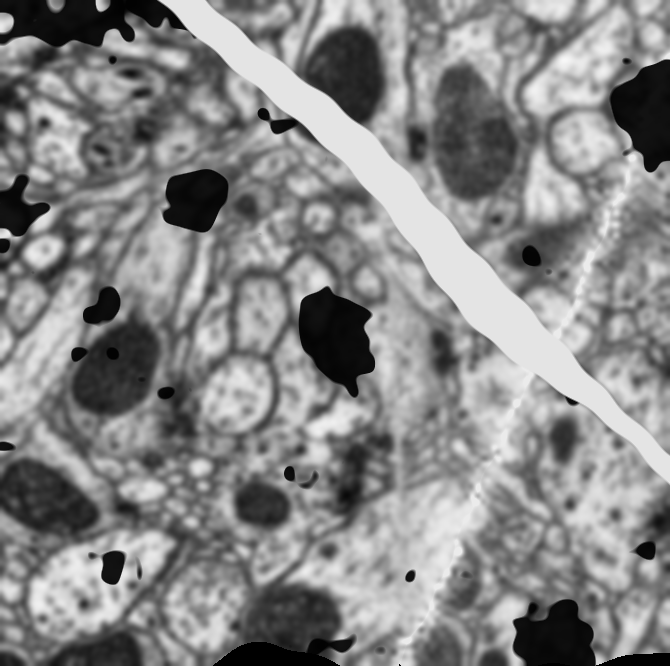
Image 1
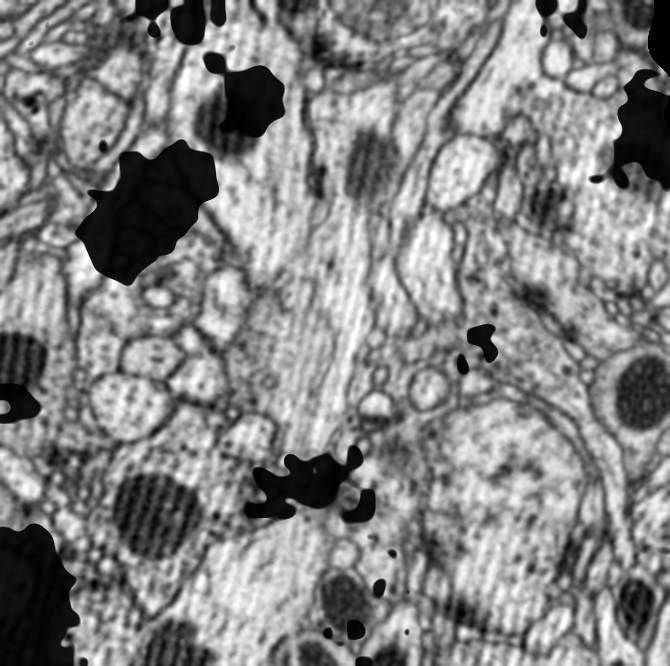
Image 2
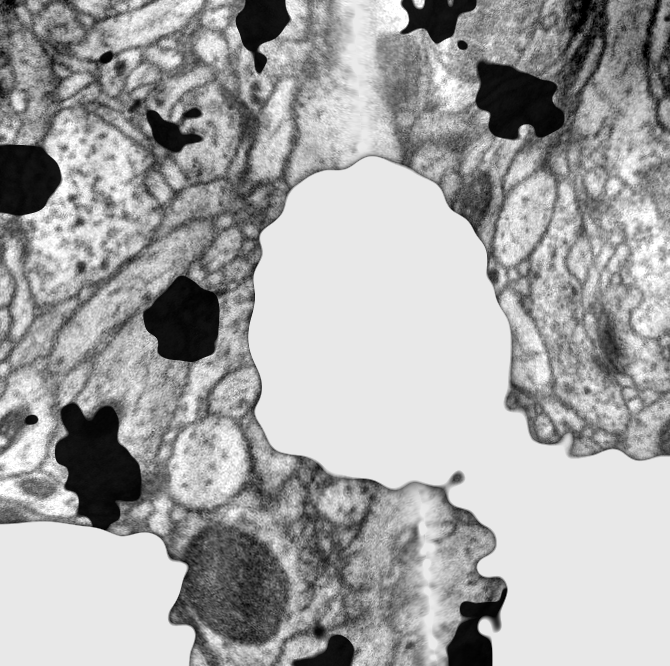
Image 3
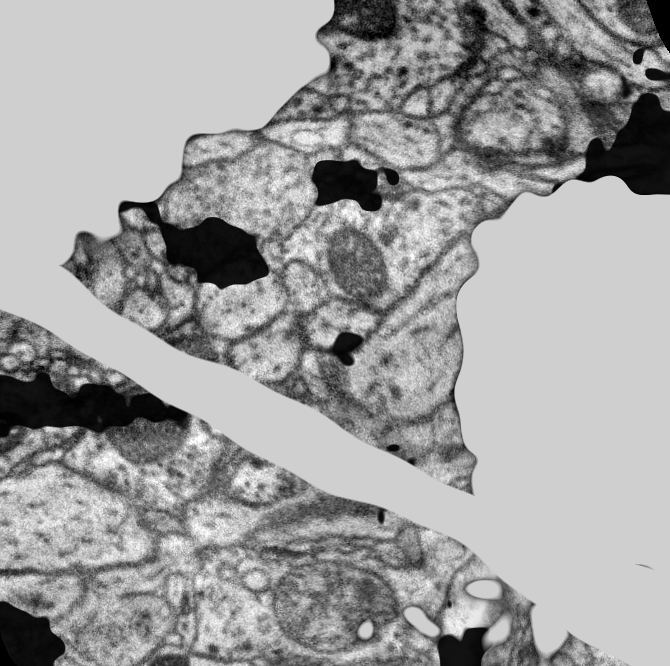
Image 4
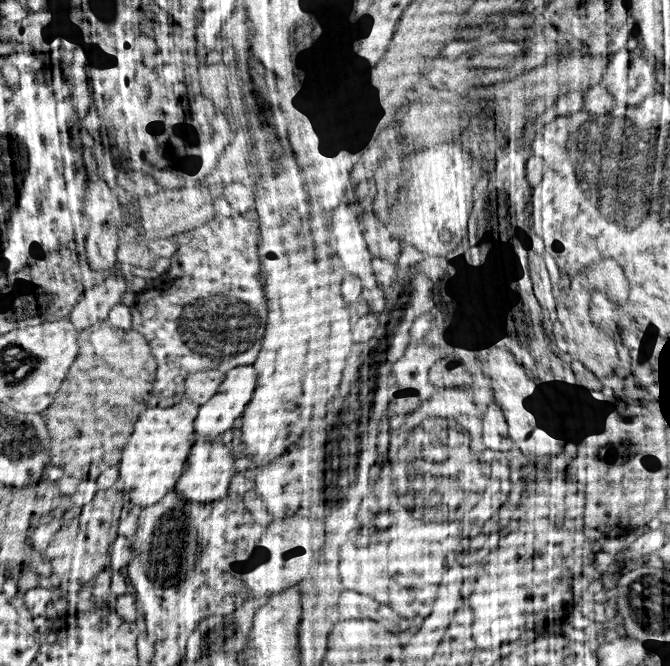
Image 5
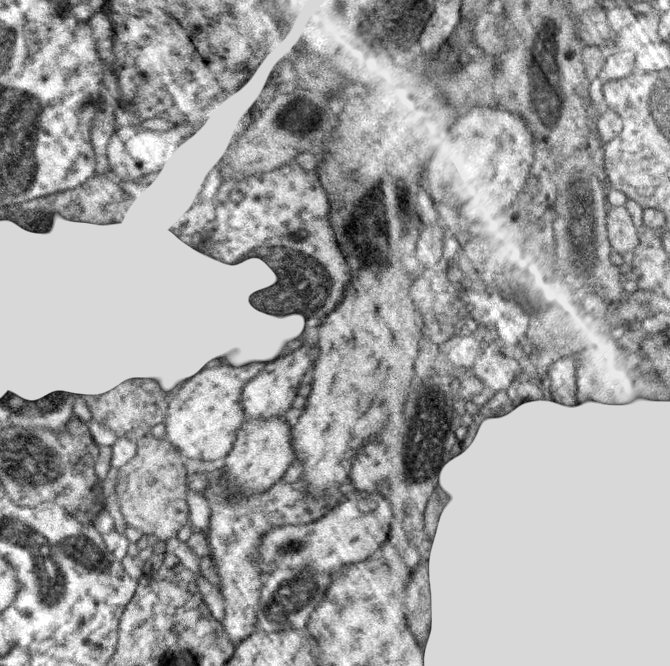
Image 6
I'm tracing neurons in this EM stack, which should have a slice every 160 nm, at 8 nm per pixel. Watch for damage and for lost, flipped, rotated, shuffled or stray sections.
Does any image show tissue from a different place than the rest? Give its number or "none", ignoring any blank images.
none

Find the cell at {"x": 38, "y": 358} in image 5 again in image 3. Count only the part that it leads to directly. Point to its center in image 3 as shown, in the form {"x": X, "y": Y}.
{"x": 11, "y": 448}

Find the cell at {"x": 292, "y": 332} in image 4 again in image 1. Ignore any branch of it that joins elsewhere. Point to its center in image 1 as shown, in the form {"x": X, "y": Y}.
{"x": 310, "y": 283}

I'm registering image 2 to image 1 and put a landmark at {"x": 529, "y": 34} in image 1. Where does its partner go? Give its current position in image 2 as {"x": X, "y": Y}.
{"x": 437, "y": 71}

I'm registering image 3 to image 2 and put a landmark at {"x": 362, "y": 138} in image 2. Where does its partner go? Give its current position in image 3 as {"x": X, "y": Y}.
{"x": 449, "y": 177}

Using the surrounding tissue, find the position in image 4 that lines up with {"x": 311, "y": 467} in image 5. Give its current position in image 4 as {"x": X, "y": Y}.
{"x": 269, "y": 506}

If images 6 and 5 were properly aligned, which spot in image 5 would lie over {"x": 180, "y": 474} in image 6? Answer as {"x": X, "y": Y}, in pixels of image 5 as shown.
{"x": 118, "y": 520}

